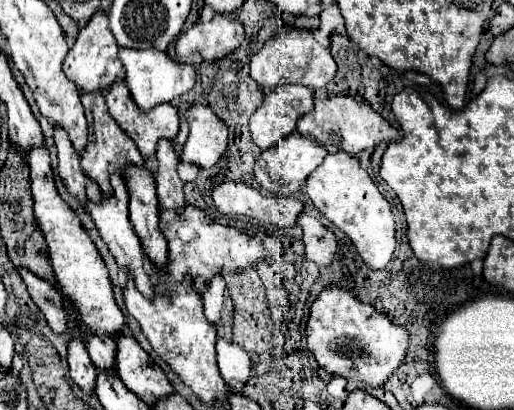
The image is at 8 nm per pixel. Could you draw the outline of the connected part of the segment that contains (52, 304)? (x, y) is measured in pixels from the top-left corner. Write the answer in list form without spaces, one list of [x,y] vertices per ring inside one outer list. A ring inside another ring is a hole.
[[[18,269],[24,283],[28,285],[28,293],[38,309],[44,313],[48,325],[54,333],[66,333],[66,309],[62,309],[62,295],[54,289],[52,283],[32,275],[28,269]]]

